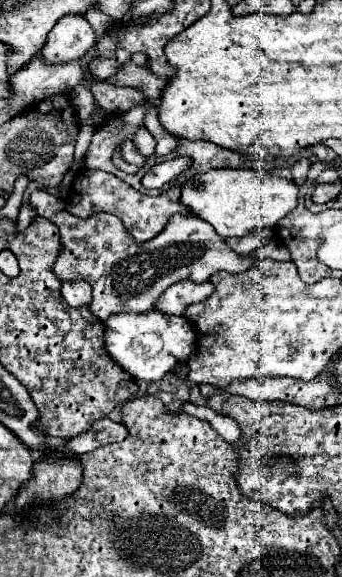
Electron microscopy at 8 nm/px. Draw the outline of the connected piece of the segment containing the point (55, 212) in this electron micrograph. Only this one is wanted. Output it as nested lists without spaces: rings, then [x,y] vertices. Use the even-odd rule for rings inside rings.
[[[43,189],[33,191],[29,203],[37,209],[37,215],[59,227],[61,243],[65,247],[55,261],[55,275],[61,281],[89,281],[93,287],[89,307],[101,321],[107,321],[117,313],[147,313],[155,309],[161,293],[177,281],[187,279],[193,283],[205,283],[217,271],[241,273],[255,265],[255,259],[239,257],[229,249],[225,241],[213,233],[213,227],[199,217],[171,217],[157,237],[145,241],[145,245],[137,245],[137,241],[129,237],[125,225],[109,213],[95,213],[87,219],[73,217],[59,197]]]

